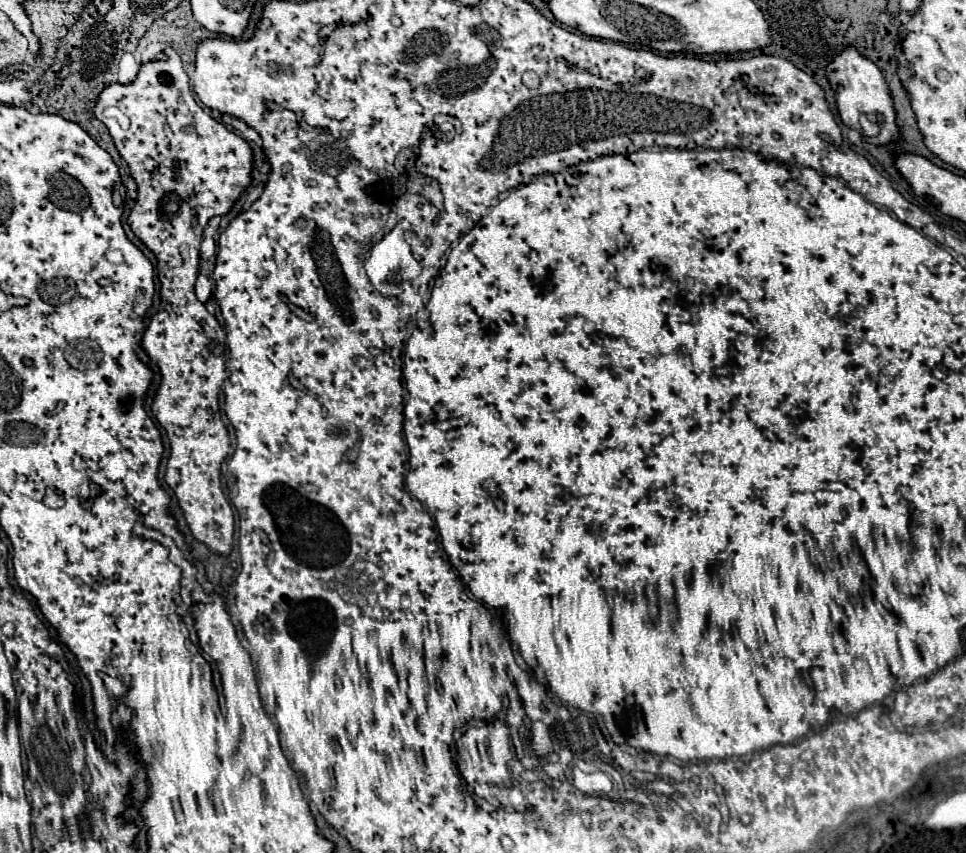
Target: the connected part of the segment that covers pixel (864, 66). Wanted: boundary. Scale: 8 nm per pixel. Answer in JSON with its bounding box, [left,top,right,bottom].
[825,46,897,144]

